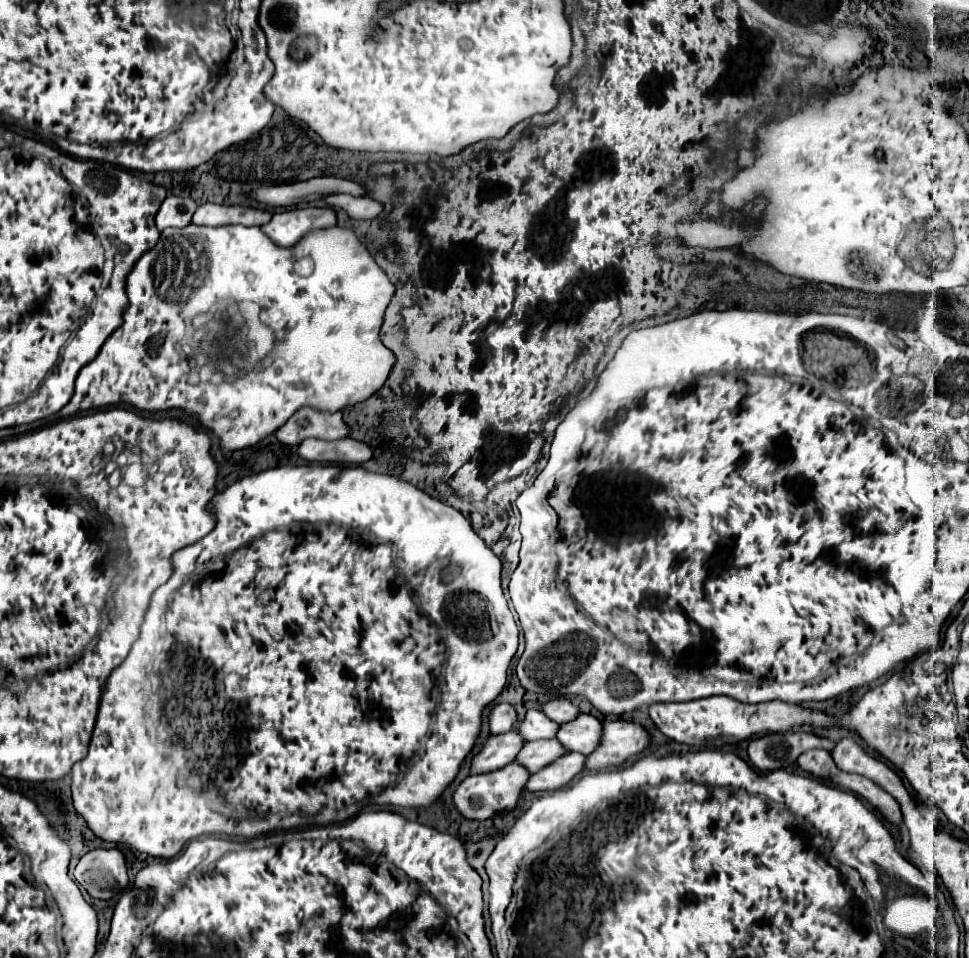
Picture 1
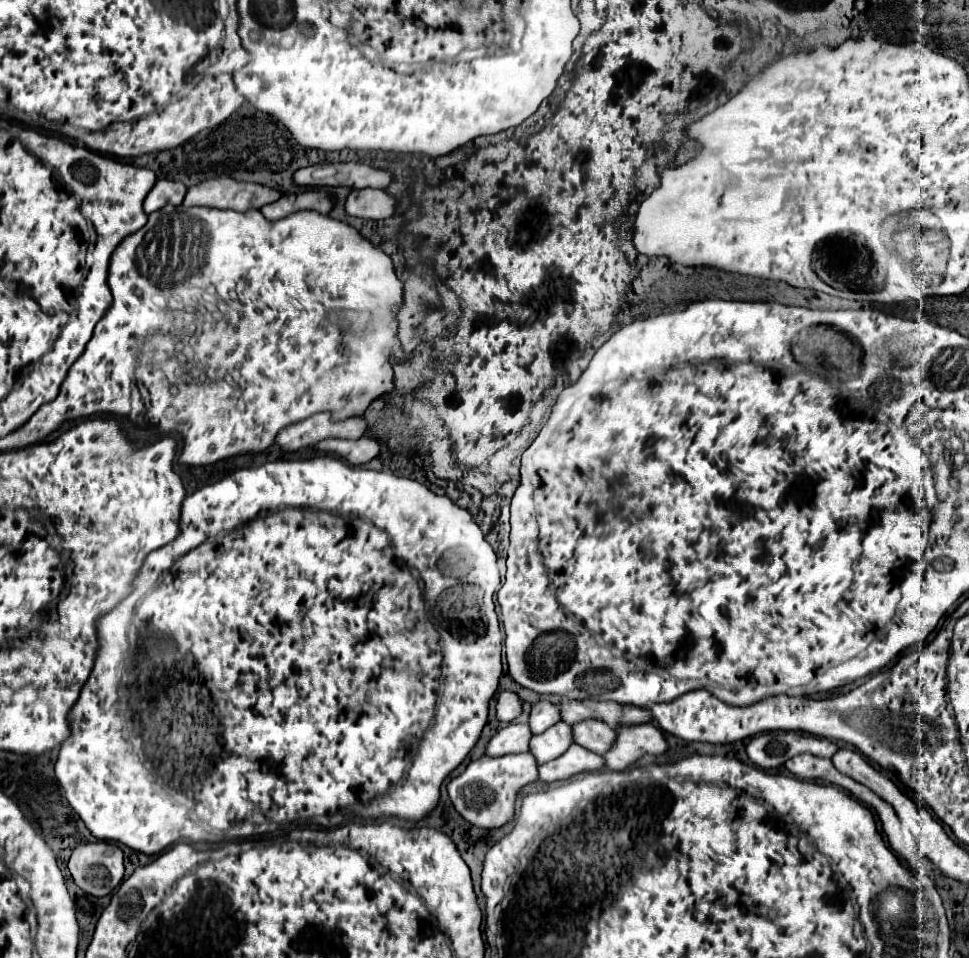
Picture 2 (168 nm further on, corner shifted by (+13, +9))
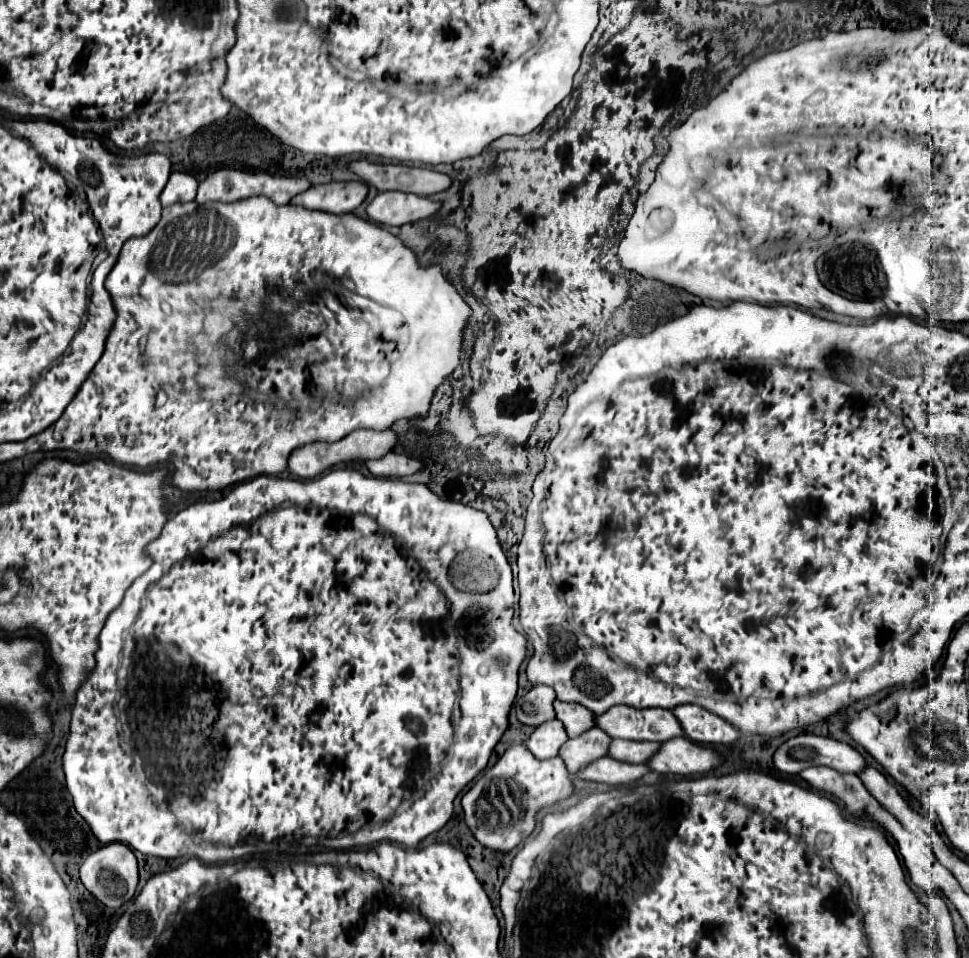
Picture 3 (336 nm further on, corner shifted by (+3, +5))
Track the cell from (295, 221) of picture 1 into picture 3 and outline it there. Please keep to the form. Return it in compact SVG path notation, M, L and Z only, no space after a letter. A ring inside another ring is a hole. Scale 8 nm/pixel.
M360 180L356 182L328 182L312 186L308 192L292 198L292 204L322 210L330 214L344 214L356 210L368 194L368 186Z

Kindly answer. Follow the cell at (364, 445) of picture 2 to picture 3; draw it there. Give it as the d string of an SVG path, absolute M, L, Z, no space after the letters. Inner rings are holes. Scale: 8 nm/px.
M390 452L380 460L366 462L366 466L374 476L380 476L380 478L404 478L420 472L424 468L424 462L420 462L418 458Z

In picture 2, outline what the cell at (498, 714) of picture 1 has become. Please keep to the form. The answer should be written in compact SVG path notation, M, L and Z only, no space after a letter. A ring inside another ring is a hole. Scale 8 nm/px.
M500 692L498 694L498 700L496 700L496 718L502 724L512 722L520 712L522 712L522 704L520 704L520 698L514 692Z

